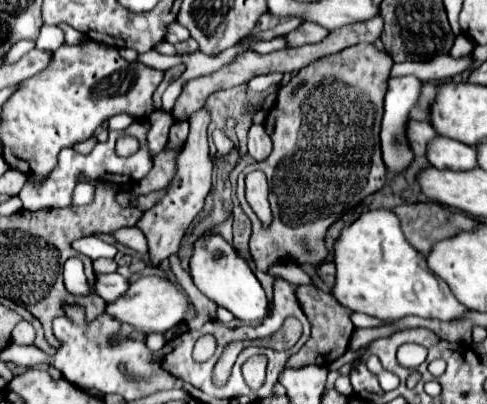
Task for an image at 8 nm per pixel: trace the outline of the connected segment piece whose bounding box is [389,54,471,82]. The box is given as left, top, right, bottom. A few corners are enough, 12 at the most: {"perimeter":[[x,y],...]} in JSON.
{"perimeter":[[449,54],[425,64],[399,62],[391,78],[417,76],[421,82],[451,78],[469,68],[471,56]]}

